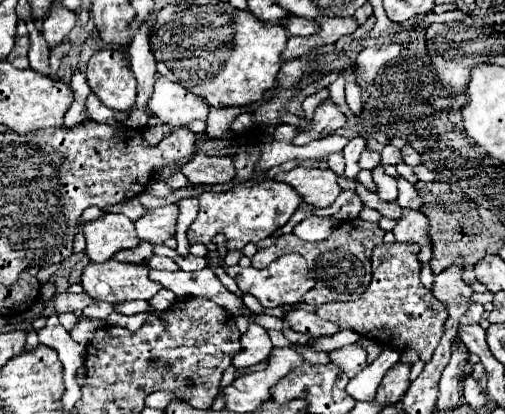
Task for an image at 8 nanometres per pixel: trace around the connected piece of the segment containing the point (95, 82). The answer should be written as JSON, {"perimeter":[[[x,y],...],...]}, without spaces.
{"perimeter":[[[98,51],[96,55],[92,55],[92,59],[88,61],[88,69],[86,69],[86,79],[88,85],[92,89],[92,93],[110,109],[114,111],[130,111],[134,107],[136,101],[136,79],[130,71],[130,59],[122,59],[122,55],[118,55],[118,51]]]}

